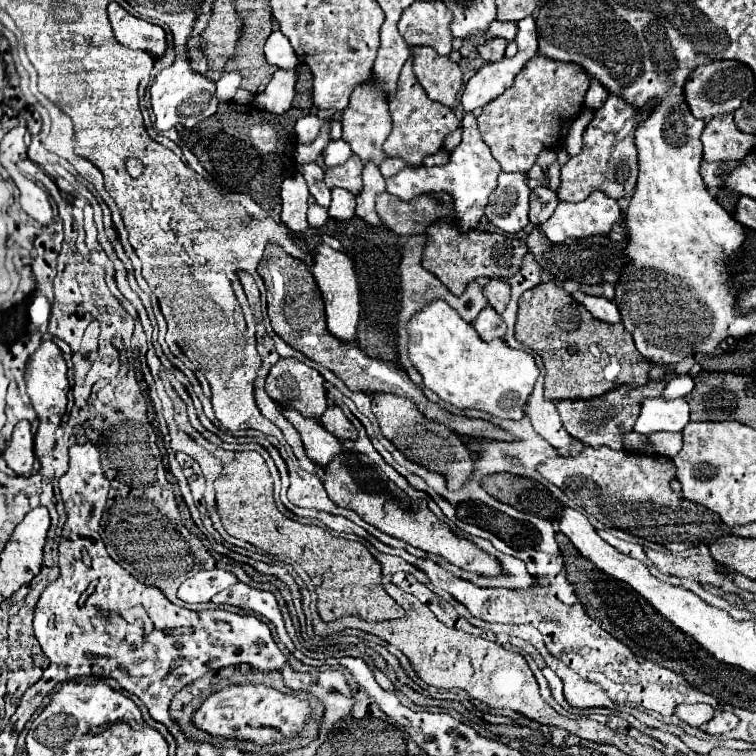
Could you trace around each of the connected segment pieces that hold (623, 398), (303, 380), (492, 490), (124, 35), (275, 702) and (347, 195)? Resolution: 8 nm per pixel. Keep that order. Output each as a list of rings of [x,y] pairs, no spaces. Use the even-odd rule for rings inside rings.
[[[650,381],[644,387],[618,387],[614,391],[608,391],[606,395],[594,397],[594,399],[586,399],[586,401],[558,401],[556,409],[562,417],[562,423],[566,427],[566,431],[582,441],[584,445],[590,447],[610,447],[610,449],[624,449],[622,445],[622,433],[632,431],[636,419],[638,419],[638,409],[642,399],[646,397],[658,397],[662,393],[662,385],[664,381]]]
[[[280,359],[270,369],[268,379],[266,379],[266,393],[268,393],[268,397],[276,405],[296,409],[304,417],[310,417],[310,419],[316,419],[316,421],[320,421],[320,417],[328,409],[328,399],[326,399],[326,389],[324,389],[324,377],[316,369],[308,367],[306,363],[302,363],[298,359]]]
[[[492,473],[482,479],[482,489],[502,503],[508,503],[524,513],[538,513],[552,525],[558,523],[564,505],[540,483],[528,477],[510,473]]]
[[[110,3],[108,13],[114,35],[122,45],[148,51],[152,57],[162,57],[166,53],[166,31],[160,25],[130,15],[118,3]]]
[[[232,685],[218,693],[212,693],[194,713],[192,721],[196,723],[196,727],[208,731],[210,735],[250,739],[258,745],[266,745],[282,743],[298,735],[308,721],[308,715],[308,701],[302,701],[296,695],[284,695],[266,685]]]
[[[342,188],[331,190],[331,203],[328,213],[334,219],[350,219],[355,216],[356,198],[349,191]]]

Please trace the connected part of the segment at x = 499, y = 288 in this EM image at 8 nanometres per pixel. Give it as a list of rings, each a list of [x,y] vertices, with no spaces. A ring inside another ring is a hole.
[[[490,279],[484,287],[484,295],[496,313],[502,313],[510,301],[510,285],[502,279]]]

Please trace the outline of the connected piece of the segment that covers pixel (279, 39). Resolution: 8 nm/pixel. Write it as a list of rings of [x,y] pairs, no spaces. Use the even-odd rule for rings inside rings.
[[[272,31],[272,35],[266,39],[264,55],[268,63],[278,65],[282,69],[294,69],[298,65],[298,57],[290,45],[290,39],[282,35],[282,31]]]

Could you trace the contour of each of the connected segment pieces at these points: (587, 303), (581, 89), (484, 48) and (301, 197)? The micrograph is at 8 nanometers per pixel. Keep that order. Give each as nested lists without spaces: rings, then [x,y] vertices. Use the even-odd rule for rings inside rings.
[[[580,291],[572,293],[572,297],[582,303],[596,319],[600,321],[606,321],[606,323],[620,323],[622,317],[620,317],[620,311],[618,311],[618,305],[614,301],[608,301],[606,297],[594,297],[594,295],[584,295]]]
[[[532,57],[518,73],[514,85],[490,101],[478,115],[482,141],[490,147],[506,173],[528,173],[542,149],[560,149],[570,125],[584,111],[590,77],[578,63],[562,63],[548,57]]]
[[[494,37],[494,39],[488,39],[484,45],[478,47],[478,53],[480,57],[490,63],[490,61],[500,61],[504,57],[504,49],[506,49],[508,41],[506,39],[500,39],[500,37]]]
[[[300,173],[284,179],[282,183],[282,223],[292,231],[302,231],[308,227],[306,209],[308,209],[308,187]]]

